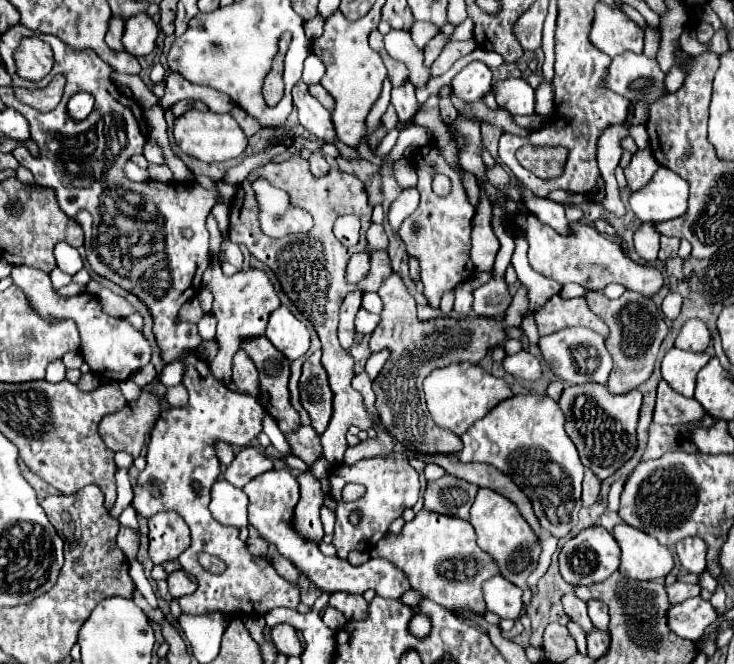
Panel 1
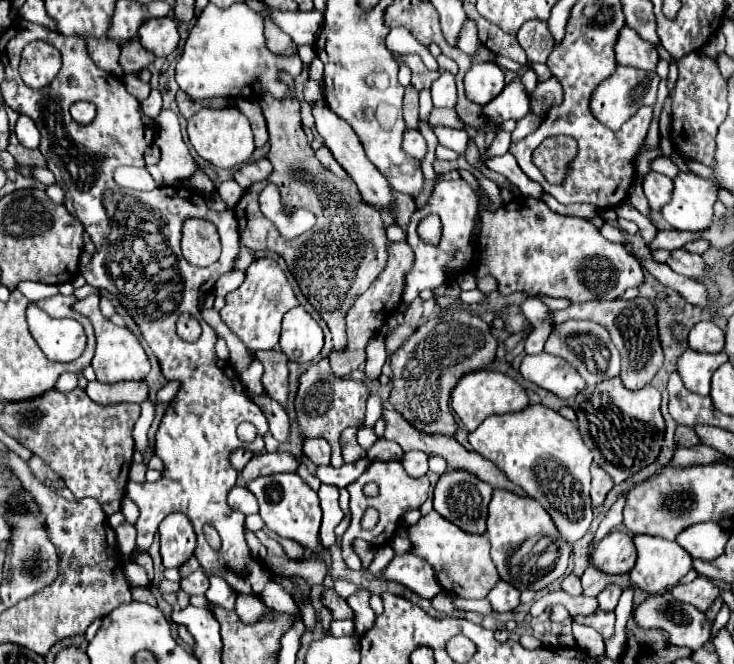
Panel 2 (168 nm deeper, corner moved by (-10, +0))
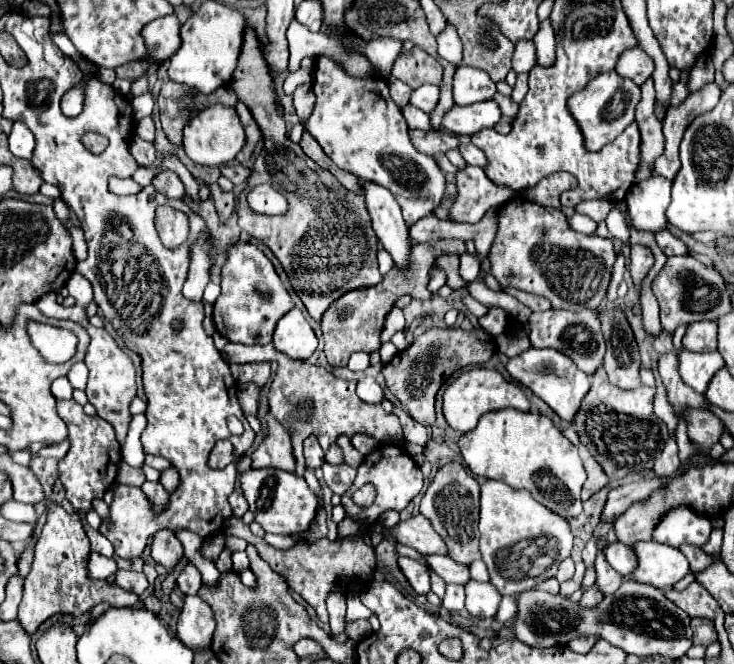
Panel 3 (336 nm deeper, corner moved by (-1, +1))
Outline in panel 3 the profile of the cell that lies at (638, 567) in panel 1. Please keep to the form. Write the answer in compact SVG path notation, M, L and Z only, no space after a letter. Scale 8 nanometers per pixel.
M650 540L638 542L634 546L634 552L638 556L638 568L634 570L632 578L652 584L660 590L672 588L682 576L690 572L690 564L678 548Z

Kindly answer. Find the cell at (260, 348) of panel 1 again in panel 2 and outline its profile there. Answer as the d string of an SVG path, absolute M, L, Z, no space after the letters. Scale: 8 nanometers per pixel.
M257 351L257 359L265 367L263 385L265 385L267 395L285 407L287 397L289 397L287 357L281 351Z

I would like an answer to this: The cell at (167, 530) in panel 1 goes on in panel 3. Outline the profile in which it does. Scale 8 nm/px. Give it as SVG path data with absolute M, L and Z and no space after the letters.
M158 530L151 544L151 557L154 562L162 564L166 570L172 570L184 556L180 540L172 530Z

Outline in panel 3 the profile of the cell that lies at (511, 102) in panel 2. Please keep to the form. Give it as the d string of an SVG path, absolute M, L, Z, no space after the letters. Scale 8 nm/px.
M494 100L470 104L470 106L454 106L442 118L442 126L458 136L472 136L482 128L492 128L500 120L500 108Z

